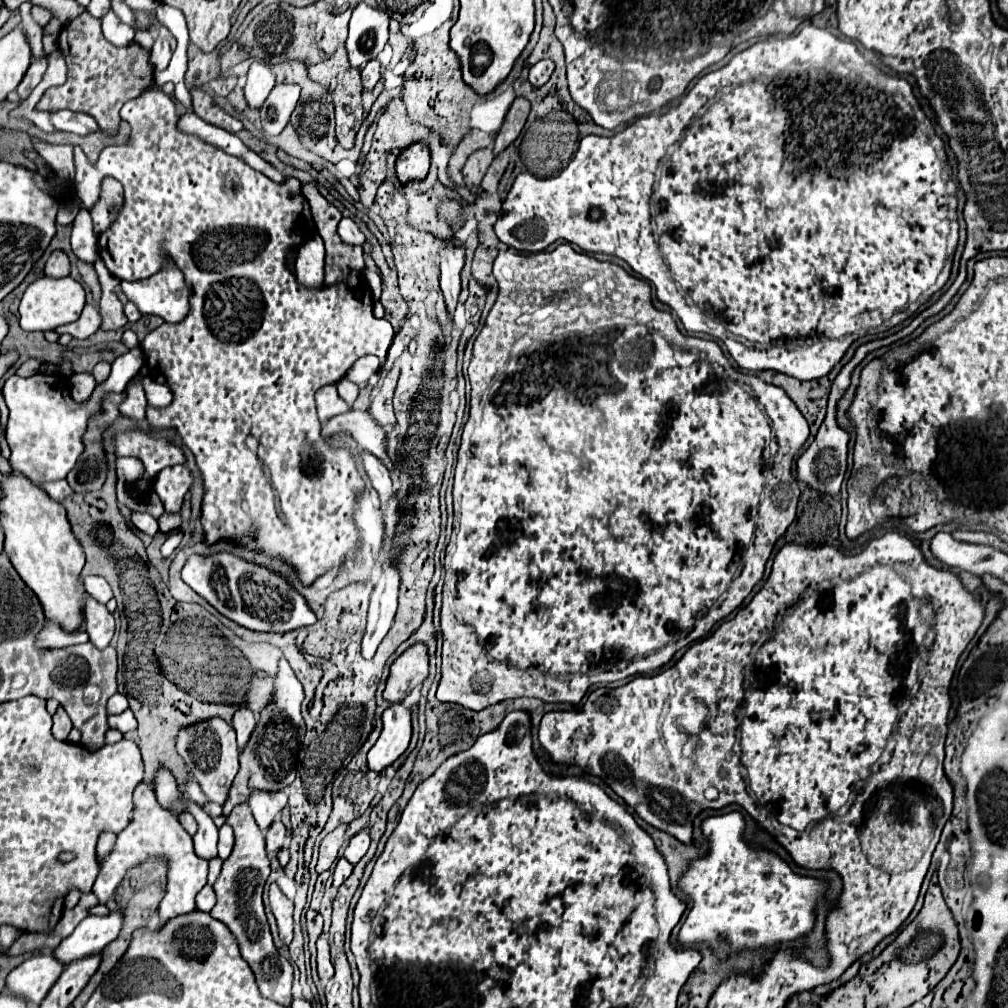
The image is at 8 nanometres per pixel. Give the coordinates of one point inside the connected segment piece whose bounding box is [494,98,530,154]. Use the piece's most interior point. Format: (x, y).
(516, 118)

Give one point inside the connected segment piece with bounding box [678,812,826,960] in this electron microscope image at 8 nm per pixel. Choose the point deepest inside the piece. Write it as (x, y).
(731, 882)

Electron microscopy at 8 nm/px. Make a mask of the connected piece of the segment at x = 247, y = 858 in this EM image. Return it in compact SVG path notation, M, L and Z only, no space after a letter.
M240 804L232 810L232 814L226 818L226 822L234 828L236 834L236 844L228 860L224 860L222 872L218 882L214 884L214 892L218 896L216 906L210 910L210 916L224 922L230 932L236 936L242 958L250 964L256 984L260 988L260 994L264 998L270 998L282 1006L290 1006L292 996L292 964L276 950L272 936L270 936L270 926L264 916L264 906L262 906L262 888L264 882L270 874L270 860L266 856L264 848L264 834L258 830L252 812L246 804Z

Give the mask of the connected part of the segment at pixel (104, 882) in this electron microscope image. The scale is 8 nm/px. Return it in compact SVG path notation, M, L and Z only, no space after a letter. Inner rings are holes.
M138 784L134 790L134 818L132 822L118 834L118 840L112 848L112 852L100 860L100 872L98 878L92 886L92 892L98 896L98 900L104 904L108 896L112 896L122 882L124 874L128 868L134 868L136 864L144 862L148 856L166 856L168 858L168 892L164 900L160 902L160 926L166 924L166 920L182 914L190 914L196 910L194 898L196 894L206 886L206 876L208 876L208 862L198 858L194 854L194 844L192 836L180 826L178 818L164 810L152 792L148 784Z

